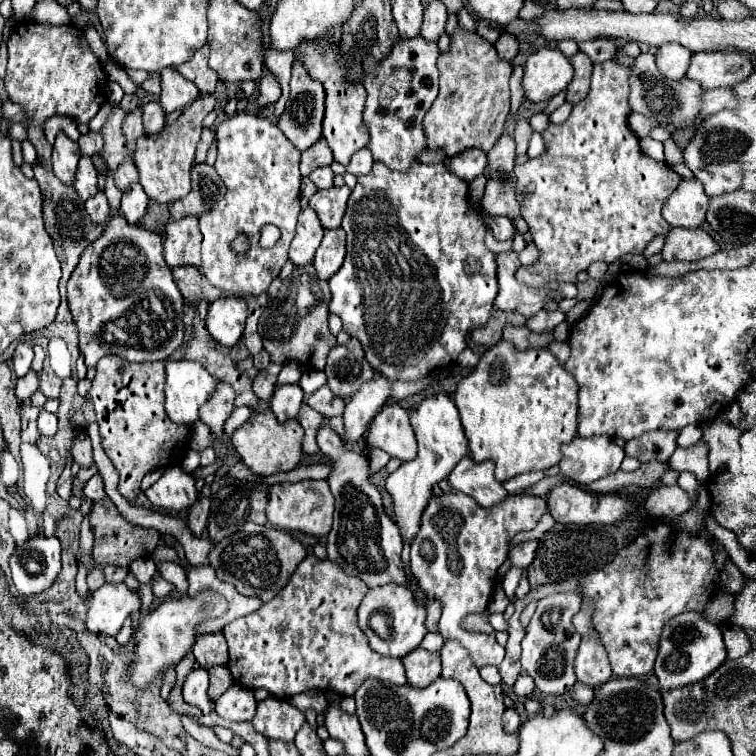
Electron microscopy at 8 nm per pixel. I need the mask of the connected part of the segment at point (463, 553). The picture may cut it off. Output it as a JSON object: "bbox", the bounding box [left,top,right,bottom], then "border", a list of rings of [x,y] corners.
{"bbox":[411,493,545,667],"border":[[[447,493],[443,497],[431,497],[431,503],[427,505],[423,517],[421,517],[421,529],[415,537],[415,549],[411,549],[411,573],[415,579],[419,579],[419,587],[433,595],[443,603],[443,615],[439,621],[439,633],[443,641],[457,641],[461,647],[467,649],[469,657],[473,659],[475,667],[499,667],[505,657],[505,647],[501,647],[495,641],[495,635],[485,633],[467,633],[461,627],[461,619],[473,613],[483,613],[487,609],[487,601],[491,599],[491,591],[497,579],[497,569],[505,563],[509,553],[511,539],[521,531],[531,531],[539,523],[543,511],[545,511],[545,499],[537,495],[513,495],[507,497],[503,503],[481,509],[471,497],[465,497],[463,493]]]}

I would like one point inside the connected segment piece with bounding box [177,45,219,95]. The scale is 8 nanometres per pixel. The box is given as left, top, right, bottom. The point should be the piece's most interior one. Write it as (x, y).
(196, 69)

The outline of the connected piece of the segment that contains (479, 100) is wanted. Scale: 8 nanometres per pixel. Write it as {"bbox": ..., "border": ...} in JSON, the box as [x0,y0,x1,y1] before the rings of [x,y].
{"bbox":[425,27,513,157],"border":[[[457,27],[451,39],[451,51],[439,55],[439,97],[425,115],[425,135],[429,149],[443,149],[453,157],[465,149],[483,149],[485,153],[497,143],[509,113],[509,77],[513,65],[499,59],[493,45],[477,33]]]}

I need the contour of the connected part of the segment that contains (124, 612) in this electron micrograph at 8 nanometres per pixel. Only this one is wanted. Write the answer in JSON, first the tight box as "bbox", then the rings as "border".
{"bbox":[87,583,141,637],"border":[[[105,583],[89,595],[87,629],[97,635],[117,637],[125,619],[135,619],[141,609],[137,593],[129,591],[125,583]]]}

